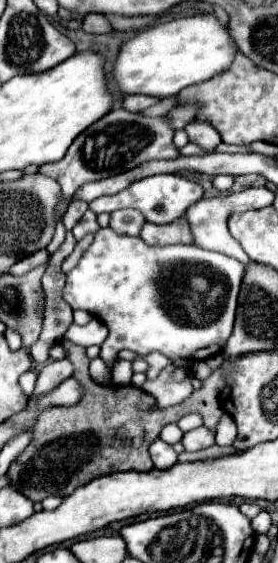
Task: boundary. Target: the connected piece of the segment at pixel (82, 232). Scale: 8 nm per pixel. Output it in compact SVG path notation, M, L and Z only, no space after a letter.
M87 211L81 221L73 227L73 235L77 241L81 241L87 233L95 233L99 229L99 223L97 223L97 215L93 211Z

